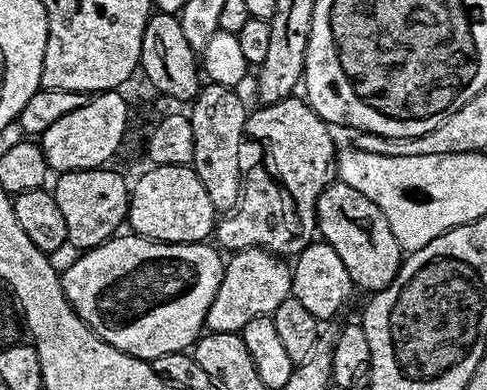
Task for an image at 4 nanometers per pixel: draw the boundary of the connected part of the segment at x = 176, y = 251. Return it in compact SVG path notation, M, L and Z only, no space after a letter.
M133 232L123 233L121 236L110 238L96 248L79 253L77 255L78 259L67 270L63 269L61 271L60 277L64 288L64 296L70 301L72 308L80 316L80 320L84 320L84 324L92 327L108 344L112 344L112 348L120 348L120 352L149 360L156 356L164 356L168 352L189 351L203 333L206 317L208 316L208 308L222 283L224 258L221 258L223 255L213 245L211 246L206 242L156 242Z

